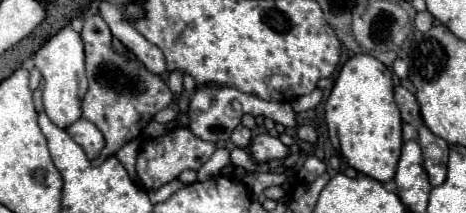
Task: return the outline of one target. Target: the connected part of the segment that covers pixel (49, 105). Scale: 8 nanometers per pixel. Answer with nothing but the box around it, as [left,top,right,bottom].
[33,27,87,129]

